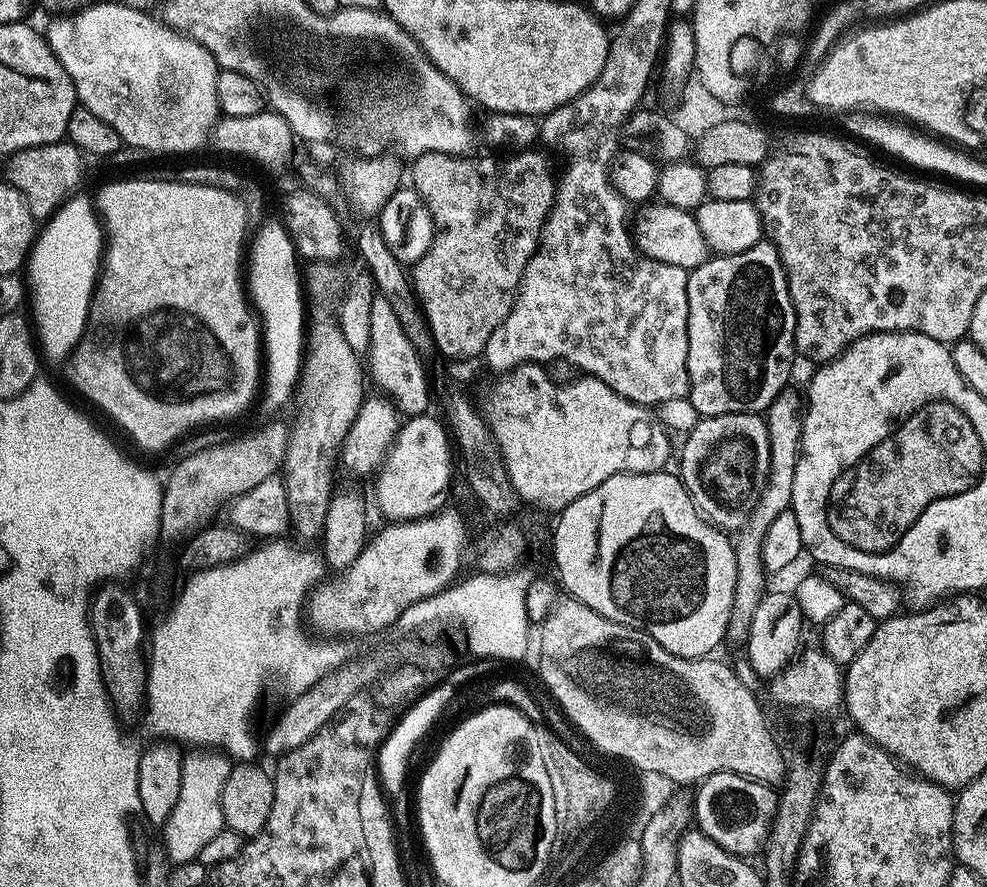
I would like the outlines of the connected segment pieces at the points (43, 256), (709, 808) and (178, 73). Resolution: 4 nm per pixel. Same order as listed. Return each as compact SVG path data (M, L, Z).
M74 194L70 196L67 200L63 202L56 209L56 211L50 216L45 223L46 227L44 227L39 231L36 239L33 241L33 248L29 253L29 258L26 262L26 273L28 272L28 276L26 275L26 282L28 285L28 292L30 295L30 304L32 300L32 312L30 311L33 325L38 329L40 327L40 332L44 337L39 337L38 344L41 349L44 348L48 352L57 352L58 355L67 357L69 353L71 353L72 349L76 347L77 342L80 340L80 335L84 332L85 322L88 321L88 310L89 310L89 302L92 300L92 291L95 288L95 283L98 279L98 273L100 269L100 265L103 257L103 249L104 249L104 235L103 235L103 227L101 221L99 220L98 214L91 202L91 199L88 199L84 196L80 196L81 194Z
M716 772L699 781L694 796L694 820L699 831L734 856L752 858L767 845L776 821L778 796L769 785L733 772Z
M123 2L116 4L92 4L71 13L61 15L46 31L46 39L48 45L54 50L54 54L58 58L58 62L62 62L62 66L66 70L66 74L70 74L70 78L76 87L77 101L83 107L94 110L94 114L98 114L98 118L102 118L102 122L110 122L110 126L114 126L114 130L118 130L121 141L125 145L134 147L141 153L144 152L196 152L204 143L209 143L210 137L213 135L218 117L221 115L220 102L218 100L218 78L220 72L216 59L210 54L210 50L206 50L199 42L192 39L191 36L177 32L163 19L154 17L155 15L143 12L142 10L134 10L130 6L126 6Z

